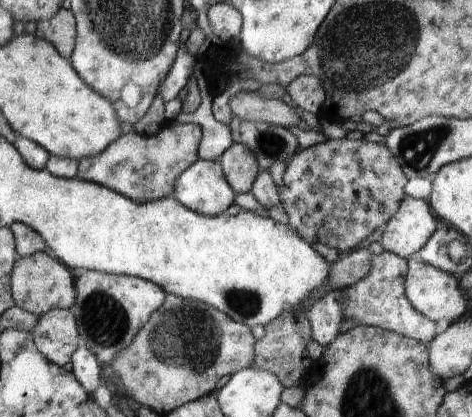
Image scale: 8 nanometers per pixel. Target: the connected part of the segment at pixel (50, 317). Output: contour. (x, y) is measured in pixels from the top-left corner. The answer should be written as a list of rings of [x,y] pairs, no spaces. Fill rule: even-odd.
[[[50,309],[38,316],[32,335],[38,351],[60,367],[71,362],[72,354],[79,347],[76,321],[66,309]]]

